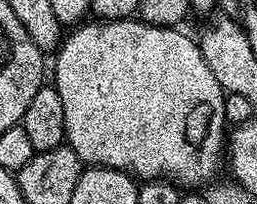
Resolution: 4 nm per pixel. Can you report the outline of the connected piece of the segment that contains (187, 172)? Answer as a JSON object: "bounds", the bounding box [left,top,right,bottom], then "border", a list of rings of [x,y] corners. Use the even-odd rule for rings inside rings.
{"bounds":[54,16,226,188],"border":[[[133,16],[122,20],[88,20],[75,27],[72,34],[63,39],[59,49],[55,51],[56,79],[54,85],[58,96],[62,96],[62,112],[66,112],[64,136],[67,145],[77,154],[81,162],[89,167],[109,166],[111,170],[125,170],[137,180],[167,180],[180,188],[204,188],[208,181],[216,174],[220,162],[226,158],[226,123],[224,121],[224,90],[214,80],[214,72],[206,64],[202,56],[197,39],[187,38],[183,29],[171,26],[152,26],[148,22],[141,22],[139,17]]]}

